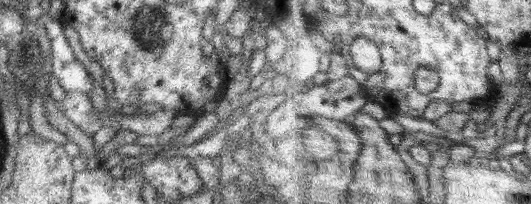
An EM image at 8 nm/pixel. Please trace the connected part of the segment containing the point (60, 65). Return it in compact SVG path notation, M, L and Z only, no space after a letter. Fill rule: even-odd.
M44 19L42 25L50 39L50 62L52 62L52 75L58 79L66 91L76 91L89 96L94 88L90 73L82 63L76 59L66 37L64 29L58 20Z

